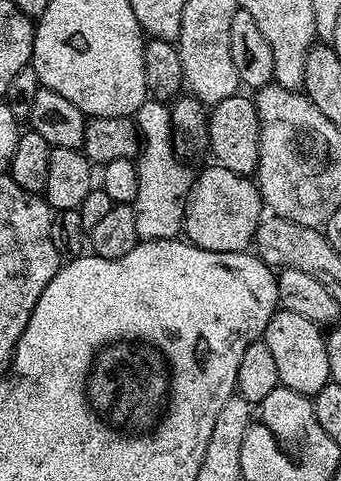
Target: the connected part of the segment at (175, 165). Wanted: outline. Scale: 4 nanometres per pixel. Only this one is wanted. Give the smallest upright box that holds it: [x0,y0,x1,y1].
[132,97,196,240]

